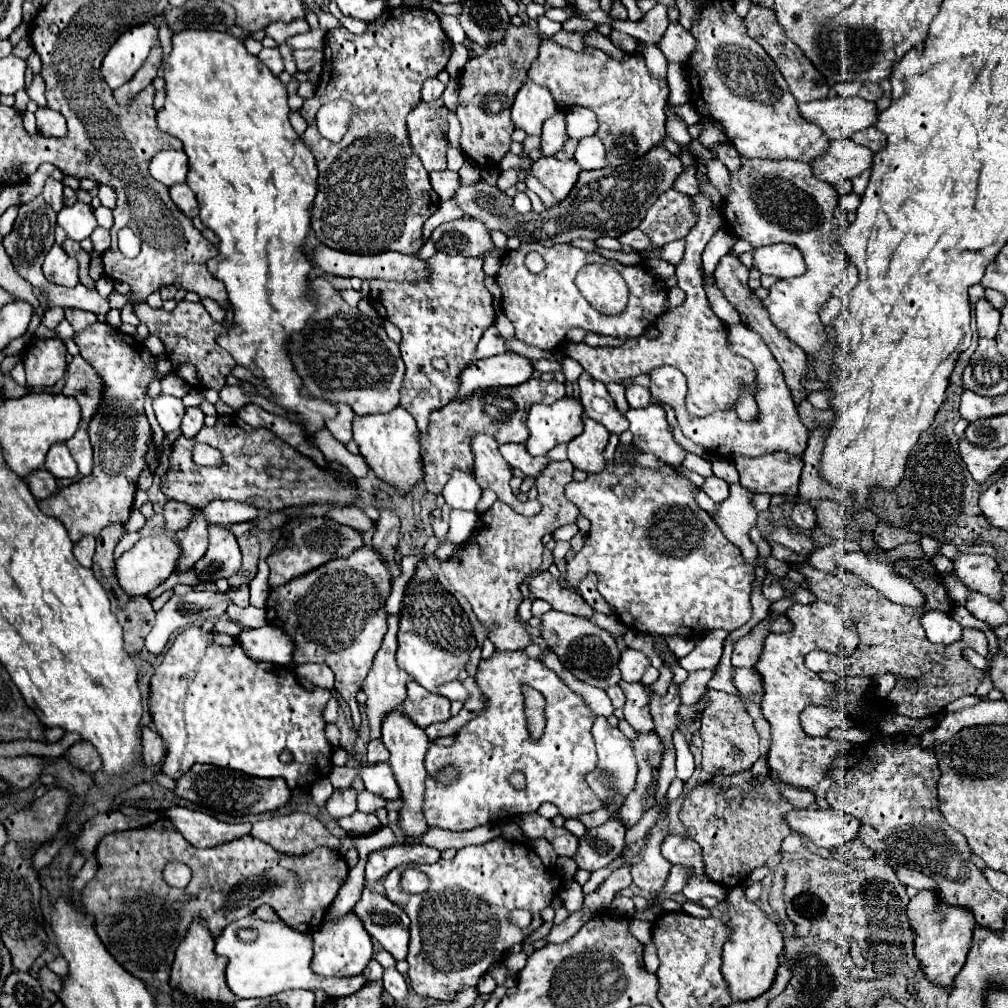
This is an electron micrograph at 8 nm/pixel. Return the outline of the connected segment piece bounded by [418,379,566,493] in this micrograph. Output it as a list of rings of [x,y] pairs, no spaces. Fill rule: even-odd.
[[[528,379],[516,387],[492,389],[492,393],[476,393],[476,397],[468,397],[468,401],[450,401],[444,409],[438,409],[430,415],[430,431],[423,436],[418,432],[421,446],[422,464],[425,473],[424,481],[430,493],[442,493],[444,483],[450,477],[454,467],[472,473],[472,455],[468,449],[468,435],[472,433],[488,433],[496,437],[498,443],[526,443],[526,415],[534,403],[554,403],[566,397],[564,383],[544,381],[544,379]]]

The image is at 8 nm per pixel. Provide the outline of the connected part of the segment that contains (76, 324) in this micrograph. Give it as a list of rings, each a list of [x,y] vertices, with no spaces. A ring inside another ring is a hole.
[[[66,309],[66,321],[74,327],[74,333],[84,331],[86,327],[90,327],[92,323],[96,323],[96,315],[82,311],[82,309]]]

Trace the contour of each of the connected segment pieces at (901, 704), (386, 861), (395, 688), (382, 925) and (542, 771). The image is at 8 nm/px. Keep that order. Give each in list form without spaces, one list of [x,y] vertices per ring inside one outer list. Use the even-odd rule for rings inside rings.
[[[800,567],[798,569],[808,581],[814,595],[826,603],[838,605],[858,627],[860,633],[860,645],[852,657],[837,657],[828,655],[824,651],[814,651],[808,655],[810,669],[817,674],[822,671],[836,671],[840,675],[864,675],[864,677],[876,677],[886,671],[896,673],[898,681],[896,687],[890,691],[890,707],[906,717],[922,719],[944,711],[948,703],[974,695],[976,687],[984,679],[984,671],[976,669],[970,661],[962,657],[964,643],[956,641],[952,645],[934,645],[926,639],[926,633],[920,625],[920,615],[924,609],[904,609],[900,605],[892,605],[882,593],[876,593],[870,585],[864,585],[864,581],[858,581],[858,577],[852,577],[852,573],[844,573],[844,569],[838,567],[836,575],[828,575],[824,571],[818,571],[814,567]],[[906,679],[922,679],[904,685]]]
[[[394,845],[388,849],[380,849],[368,857],[366,863],[366,881],[376,883],[384,875],[388,875],[398,865],[420,865],[420,863],[436,863],[440,861],[438,849],[428,849],[426,845]]]
[[[400,613],[390,615],[388,617],[388,633],[384,637],[384,643],[380,647],[380,651],[374,657],[374,665],[368,673],[368,677],[362,683],[364,693],[368,695],[366,701],[366,713],[370,719],[370,737],[372,739],[380,739],[380,723],[384,719],[384,715],[392,709],[396,709],[404,697],[406,697],[406,683],[408,683],[408,675],[396,665],[396,651],[398,651],[398,623],[400,623]]]
[[[366,887],[354,907],[354,915],[364,923],[368,935],[376,939],[396,961],[406,959],[410,919],[398,905]]]
[[[494,651],[490,659],[480,661],[476,681],[488,697],[486,711],[456,733],[456,743],[452,747],[430,743],[426,753],[424,763],[428,779],[422,813],[430,827],[468,831],[488,821],[504,823],[538,811],[544,801],[554,803],[566,819],[608,807],[584,779],[584,775],[598,765],[590,733],[594,713],[558,679],[554,671],[542,661],[528,657],[524,651]],[[524,683],[538,689],[546,699],[546,727],[540,739],[532,739],[528,731],[524,695],[520,689]],[[446,763],[454,763],[460,769],[460,777],[444,789],[434,781],[434,775]],[[516,771],[522,771],[526,777],[524,789],[514,789],[508,781]]]

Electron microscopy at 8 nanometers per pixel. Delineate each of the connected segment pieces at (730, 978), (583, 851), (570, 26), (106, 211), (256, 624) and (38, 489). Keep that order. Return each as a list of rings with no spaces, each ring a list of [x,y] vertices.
[[[742,887],[730,889],[728,897],[728,941],[724,943],[724,953],[722,953],[722,973],[724,979],[728,981],[728,989],[732,993],[734,1001],[748,1001],[764,991],[770,989],[776,969],[778,969],[778,957],[784,951],[784,939],[782,931],[778,929],[778,923],[774,923],[754,901],[750,901],[744,895]]]
[[[612,817],[604,825],[588,829],[584,837],[580,837],[578,853],[574,855],[574,861],[584,871],[598,871],[602,867],[608,867],[624,849],[624,825]]]
[[[574,17],[574,19],[570,19],[570,21],[564,23],[564,29],[566,31],[584,31],[584,29],[592,29],[594,25],[596,25],[594,21],[584,21],[580,17]]]
[[[100,206],[94,210],[94,215],[96,217],[98,226],[110,230],[113,225],[112,210],[104,206]]]
[[[230,602],[226,612],[232,621],[236,621],[249,629],[256,629],[267,625],[265,609],[259,609],[251,605],[243,609]]]
[[[46,469],[30,473],[24,481],[28,483],[28,487],[36,499],[48,499],[50,495],[58,493],[58,483],[52,477],[52,473],[48,473]]]

